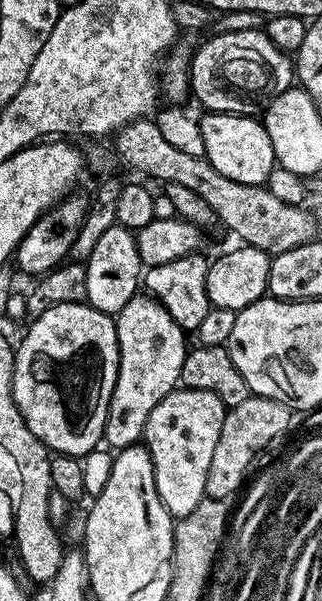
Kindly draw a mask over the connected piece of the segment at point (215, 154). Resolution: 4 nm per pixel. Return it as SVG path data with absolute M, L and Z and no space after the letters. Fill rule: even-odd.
M206 113L200 119L205 145L205 159L215 168L215 172L223 172L239 184L264 186L268 183L269 174L275 167L271 136L267 132L264 121L248 114L214 114Z

